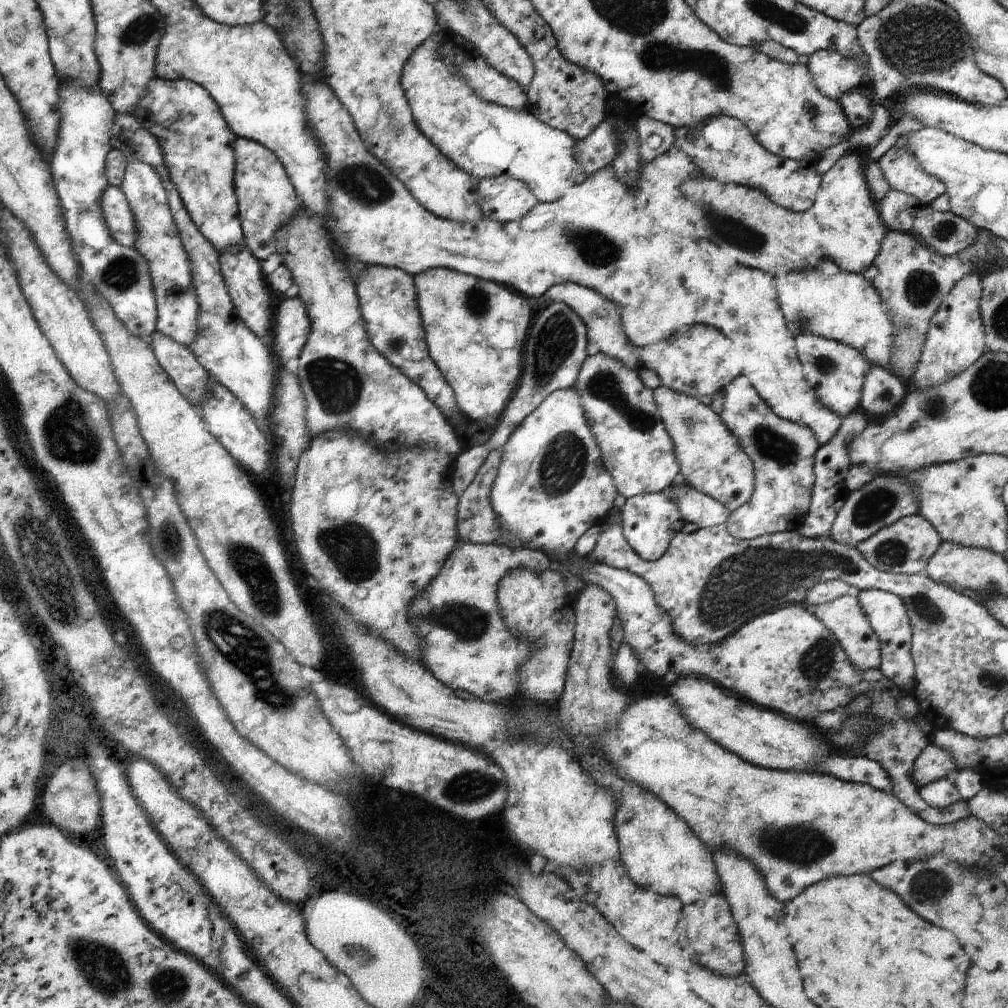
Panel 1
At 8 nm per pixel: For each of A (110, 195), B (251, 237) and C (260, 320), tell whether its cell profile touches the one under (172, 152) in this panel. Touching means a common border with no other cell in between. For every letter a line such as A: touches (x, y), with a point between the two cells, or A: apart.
A: apart
B: touches (233, 191)
C: touches (229, 246)

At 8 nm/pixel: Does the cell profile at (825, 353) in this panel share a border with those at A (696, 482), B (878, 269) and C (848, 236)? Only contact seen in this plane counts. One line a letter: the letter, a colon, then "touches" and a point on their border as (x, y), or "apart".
A: apart
B: apart
C: apart

